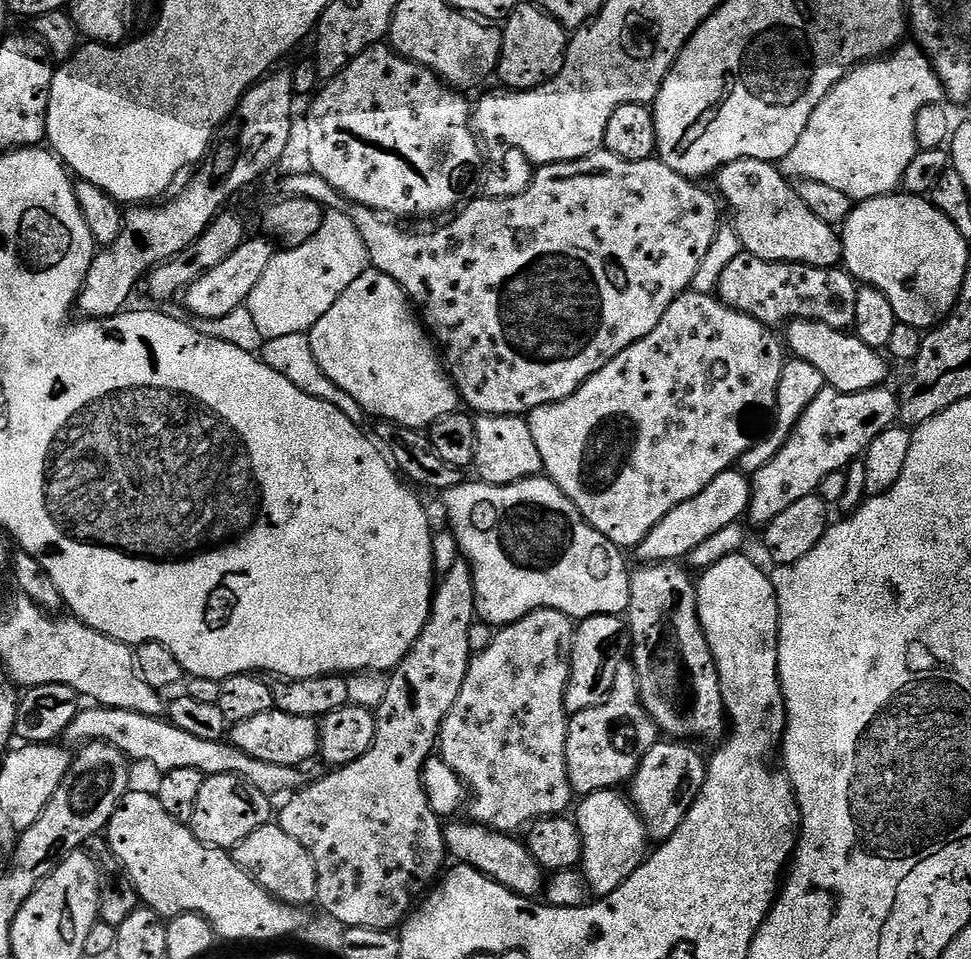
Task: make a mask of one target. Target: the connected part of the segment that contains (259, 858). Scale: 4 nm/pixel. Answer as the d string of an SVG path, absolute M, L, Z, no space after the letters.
M279 823L263 824L258 830L254 830L254 834L242 838L242 842L238 842L231 853L239 868L250 874L250 878L254 878L254 882L258 882L258 886L262 886L262 890L270 893L275 900L282 900L293 906L311 905L315 901L318 878L314 862L310 854L306 854L304 847L280 828Z

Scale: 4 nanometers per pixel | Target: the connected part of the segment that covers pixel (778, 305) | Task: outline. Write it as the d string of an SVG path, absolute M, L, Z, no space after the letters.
M741 250L738 258L722 270L715 295L727 308L754 318L759 324L787 325L794 320L816 320L831 328L851 329L857 281L843 267L815 268L809 264L775 264Z

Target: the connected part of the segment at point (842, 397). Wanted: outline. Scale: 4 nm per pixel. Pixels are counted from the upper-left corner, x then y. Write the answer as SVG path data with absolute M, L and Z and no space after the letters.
M881 386L865 392L839 392L837 388L823 388L818 398L806 406L806 414L794 426L786 446L751 477L750 517L754 523L766 526L794 502L813 495L822 478L845 471L853 460L863 457L878 434L897 423L898 396L886 389Z

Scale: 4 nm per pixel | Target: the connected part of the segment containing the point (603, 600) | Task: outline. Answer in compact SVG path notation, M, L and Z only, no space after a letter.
M547 475L531 476L528 480L519 480L516 484L485 484L483 482L465 482L454 486L450 490L442 493L444 500L444 512L448 515L447 527L457 540L457 546L462 553L463 559L467 560L472 566L474 574L474 586L476 587L476 615L482 621L493 624L493 629L505 628L507 624L518 622L526 618L526 614L537 612L543 608L558 610L562 614L572 617L573 621L579 622L591 616L620 616L627 613L628 603L630 602L630 568L624 565L625 553L614 542L610 542L601 532L595 532L586 521L584 515L577 510L574 502L558 490L558 486L553 480L548 479Z

